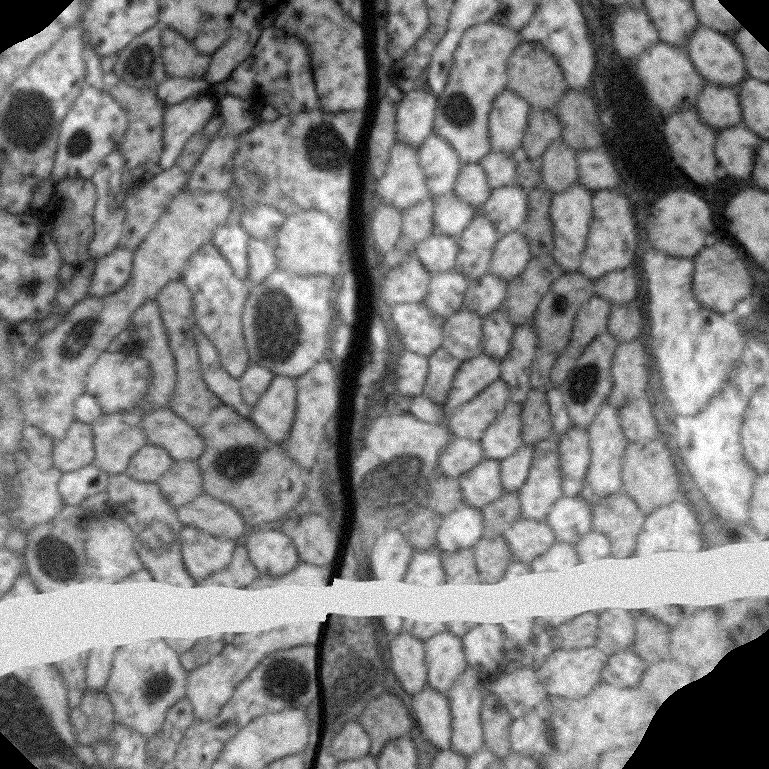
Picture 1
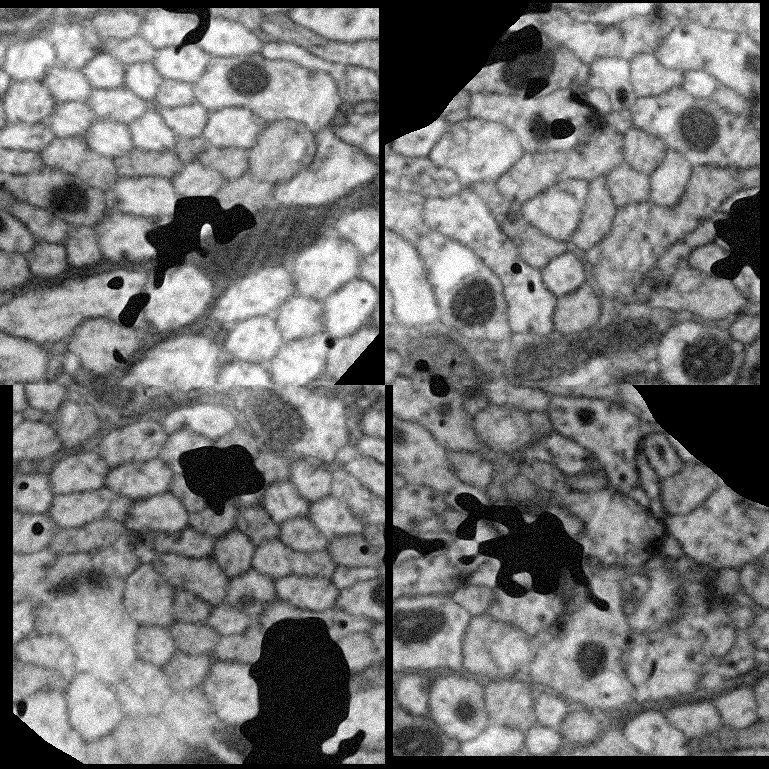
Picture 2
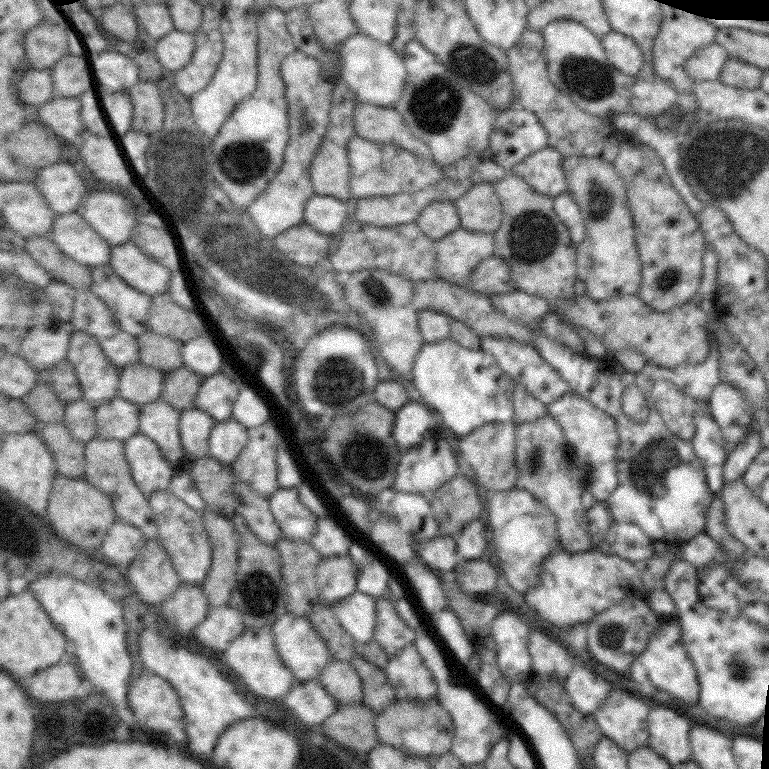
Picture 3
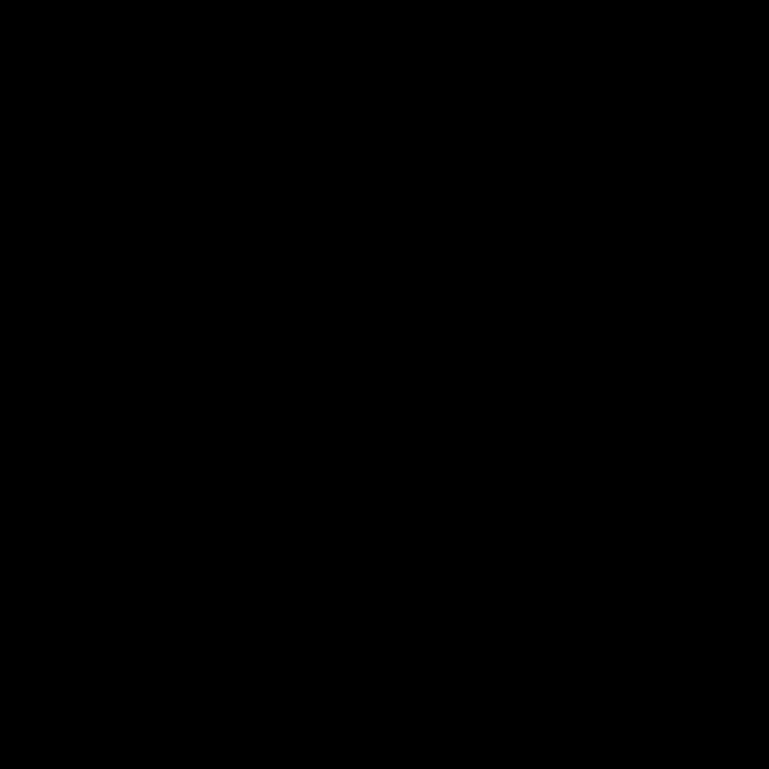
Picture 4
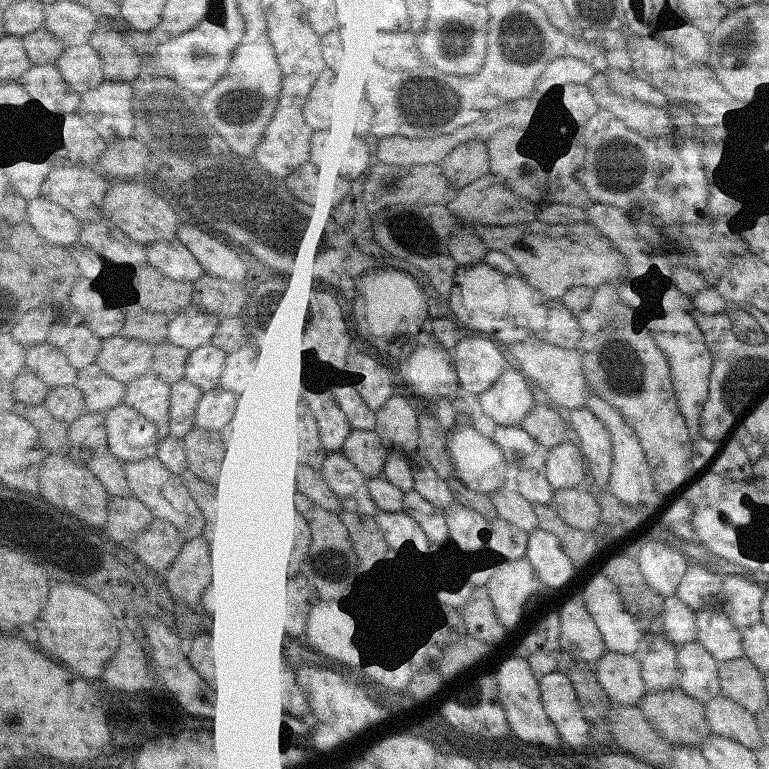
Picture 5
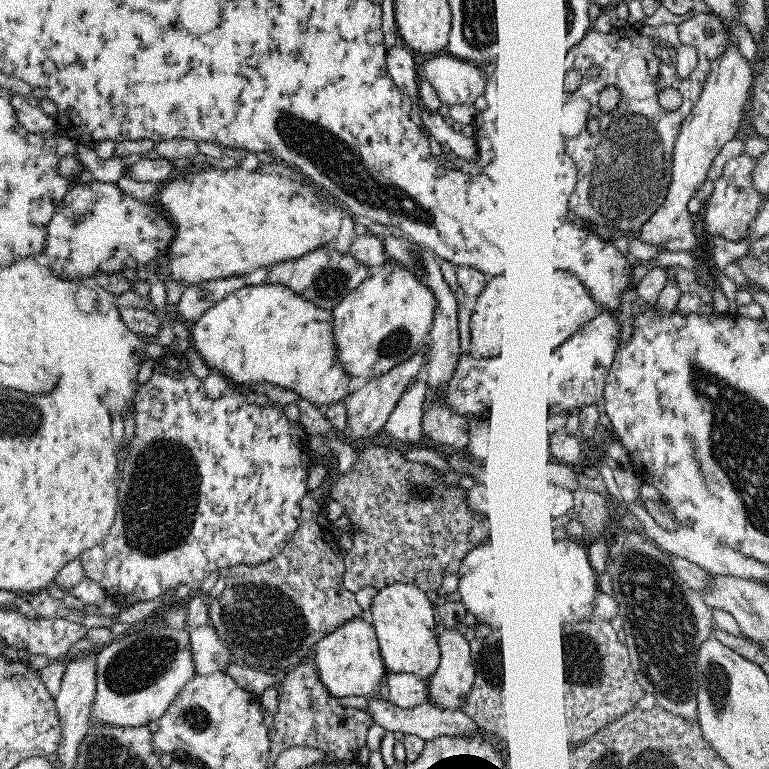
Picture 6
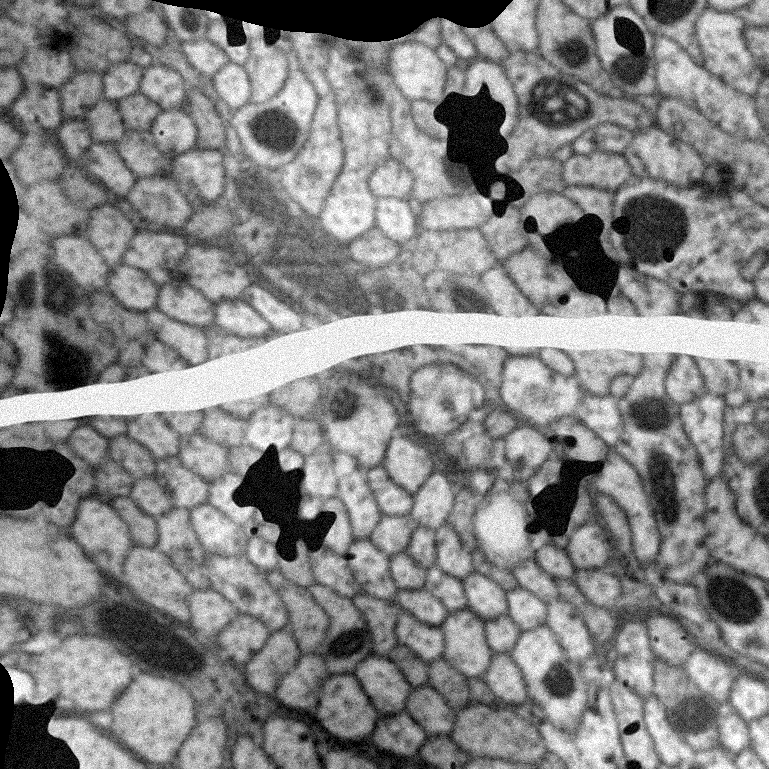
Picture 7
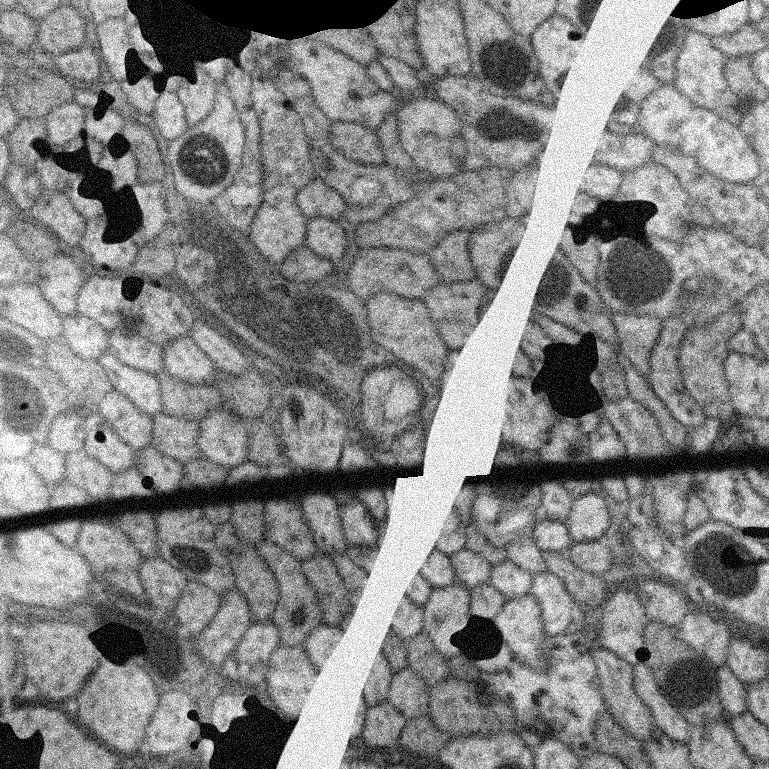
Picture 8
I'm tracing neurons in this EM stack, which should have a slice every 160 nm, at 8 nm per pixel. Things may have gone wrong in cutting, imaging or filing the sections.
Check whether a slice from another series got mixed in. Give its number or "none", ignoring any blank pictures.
6

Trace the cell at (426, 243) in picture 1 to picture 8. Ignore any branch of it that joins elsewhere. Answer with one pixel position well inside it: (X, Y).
(450, 535)

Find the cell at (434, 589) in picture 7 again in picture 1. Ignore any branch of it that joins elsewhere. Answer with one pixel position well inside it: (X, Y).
(475, 242)

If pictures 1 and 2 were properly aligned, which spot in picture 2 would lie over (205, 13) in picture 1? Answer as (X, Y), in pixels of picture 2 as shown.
(716, 531)

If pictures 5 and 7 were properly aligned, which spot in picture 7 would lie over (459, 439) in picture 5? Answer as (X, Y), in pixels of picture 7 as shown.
(487, 520)

